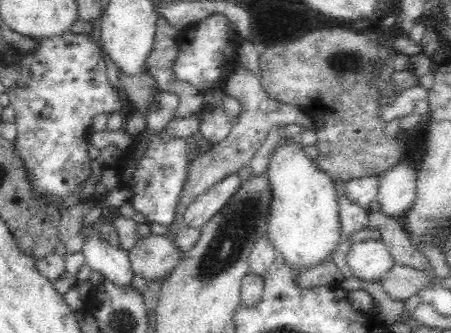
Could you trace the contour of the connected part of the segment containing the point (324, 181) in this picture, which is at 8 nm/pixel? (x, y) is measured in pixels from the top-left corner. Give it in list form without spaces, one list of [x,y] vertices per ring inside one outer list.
[[[286,136],[274,148],[267,176],[271,190],[267,236],[282,259],[300,272],[330,259],[329,253],[342,242],[338,194],[331,177],[304,153],[300,136]]]

